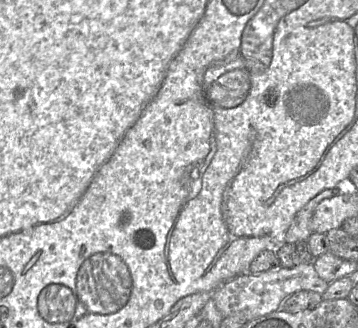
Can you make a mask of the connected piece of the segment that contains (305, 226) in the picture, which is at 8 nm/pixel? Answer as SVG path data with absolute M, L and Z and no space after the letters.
M326 189L309 201L295 216L289 229L283 236L283 243L306 242L313 233L311 220L319 203L339 194L338 189Z

